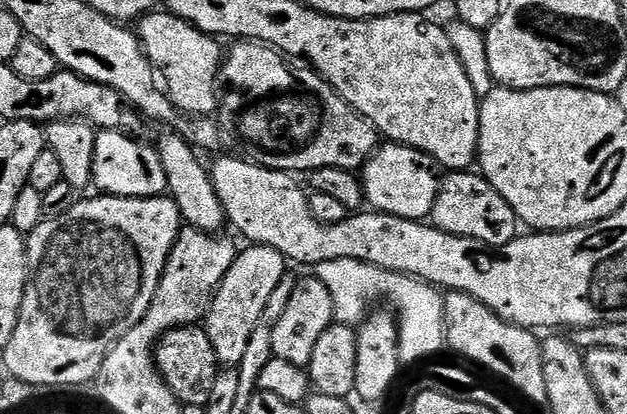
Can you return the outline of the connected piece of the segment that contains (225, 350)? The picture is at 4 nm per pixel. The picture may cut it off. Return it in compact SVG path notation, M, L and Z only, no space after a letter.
M249 244L238 253L235 264L231 264L227 276L223 276L214 292L213 303L203 322L207 336L211 336L211 344L215 344L215 356L222 367L235 368L241 363L259 315L267 305L271 291L278 286L279 280L283 280L286 272L287 259L275 248Z

